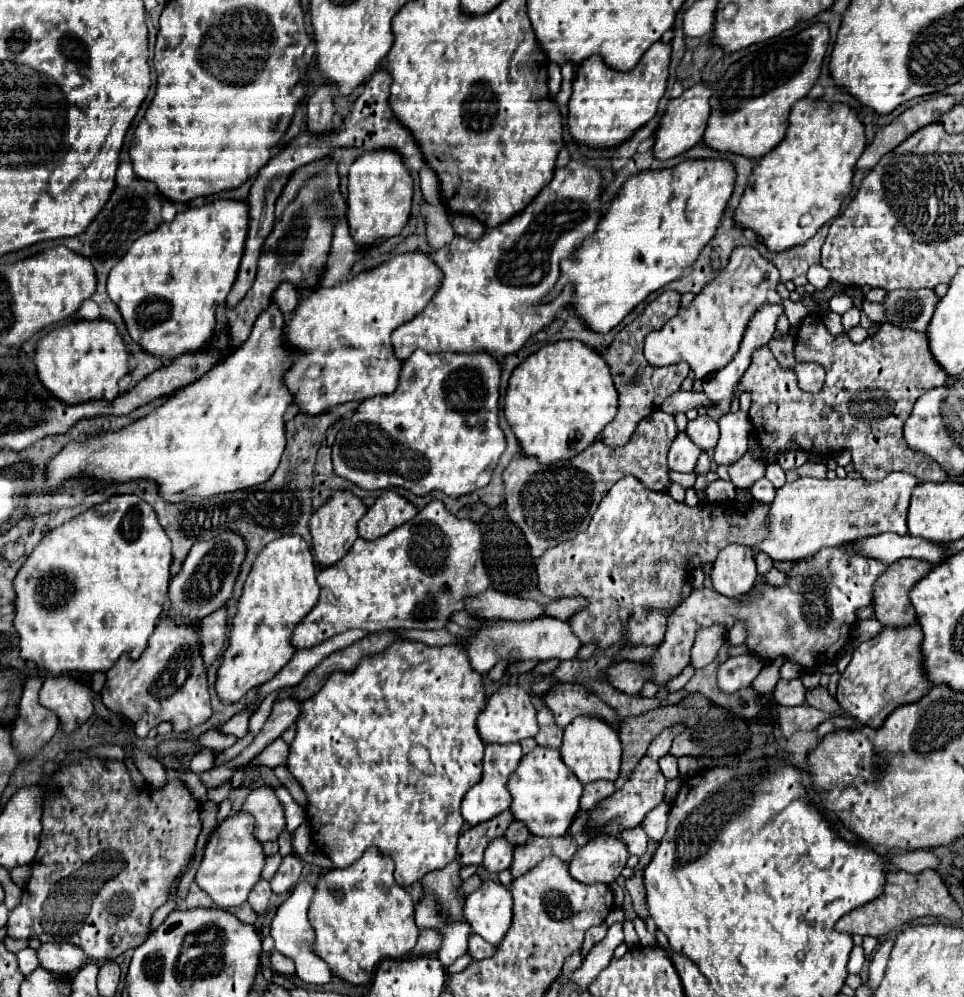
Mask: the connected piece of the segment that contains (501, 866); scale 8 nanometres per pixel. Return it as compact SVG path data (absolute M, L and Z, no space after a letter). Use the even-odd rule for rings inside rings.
M499 837L499 839L491 841L489 847L485 849L481 867L489 873L501 873L501 871L509 869L511 853L513 853L513 845L509 841L503 841L503 837Z

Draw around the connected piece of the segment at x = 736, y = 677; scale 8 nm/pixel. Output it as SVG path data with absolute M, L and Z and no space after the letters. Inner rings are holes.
M745 653L741 657L729 657L723 665L719 665L717 677L719 687L725 693L735 693L743 687L749 687L753 679L759 675L763 661L753 653Z

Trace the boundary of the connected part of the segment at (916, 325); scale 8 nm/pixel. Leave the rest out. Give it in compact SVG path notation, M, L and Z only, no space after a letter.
M895 289L889 291L883 299L885 309L885 323L897 325L897 327L909 327L913 331L925 331L933 311L939 303L939 297L933 289Z

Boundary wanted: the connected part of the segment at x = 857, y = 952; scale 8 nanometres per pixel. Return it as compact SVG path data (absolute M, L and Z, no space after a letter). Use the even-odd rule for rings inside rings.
M853 947L853 951L851 951L851 957L849 957L849 965L847 965L847 969L849 969L849 973L861 973L861 969L863 969L863 963L865 963L865 955L863 955L863 947Z

